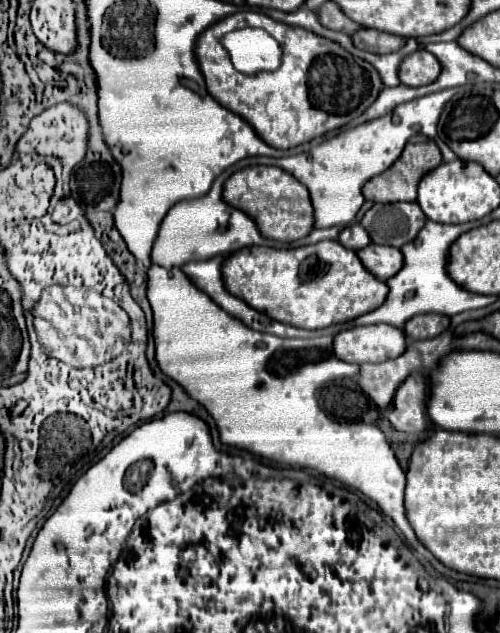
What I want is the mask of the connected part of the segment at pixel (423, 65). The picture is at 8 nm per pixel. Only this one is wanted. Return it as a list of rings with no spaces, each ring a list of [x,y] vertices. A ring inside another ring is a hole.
[[[425,48],[417,50],[415,54],[409,54],[403,60],[403,66],[399,68],[399,78],[405,86],[425,86],[439,78],[441,64],[439,60],[427,52]]]

